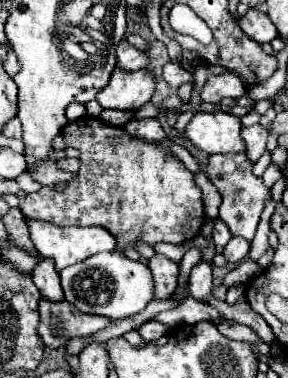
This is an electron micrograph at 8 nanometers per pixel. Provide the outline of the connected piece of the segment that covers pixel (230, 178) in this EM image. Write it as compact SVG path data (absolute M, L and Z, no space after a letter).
M240 152L240 154L214 154L214 156L208 156L206 174L208 174L210 182L222 194L220 220L230 228L230 232L234 236L242 236L246 240L252 240L252 236L256 232L256 226L260 222L260 214L264 210L264 204L272 198L272 190L264 184L262 178L254 176L250 158L244 152Z

